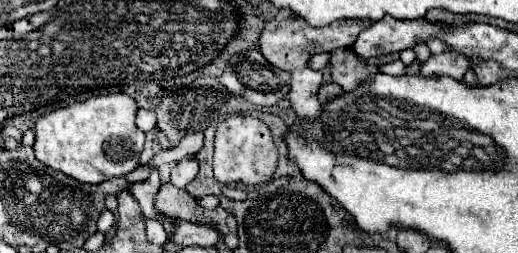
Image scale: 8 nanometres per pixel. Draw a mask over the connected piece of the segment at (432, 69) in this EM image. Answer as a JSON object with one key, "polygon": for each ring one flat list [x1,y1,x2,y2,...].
{"polygon":[[444,51,438,55,430,55,428,61,420,65,422,75,450,75,462,81,464,73,470,67,470,59,458,51]]}

